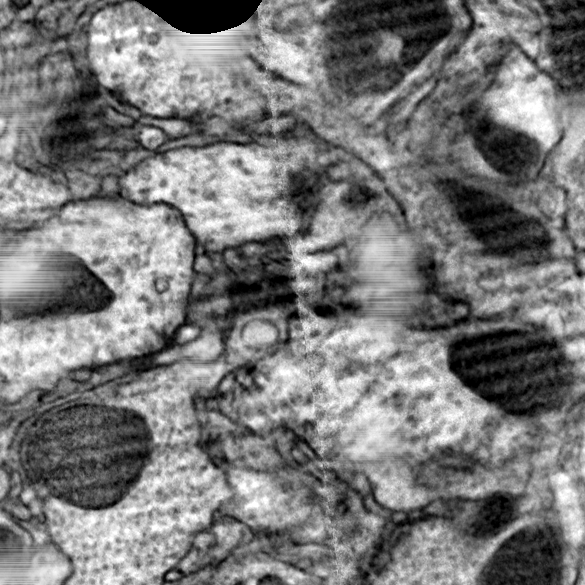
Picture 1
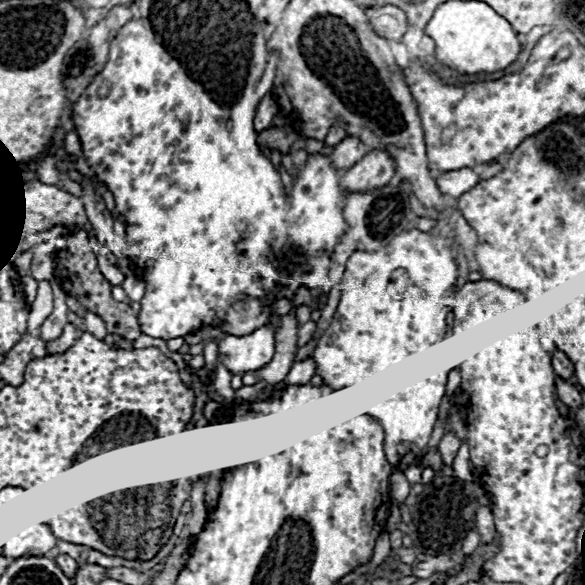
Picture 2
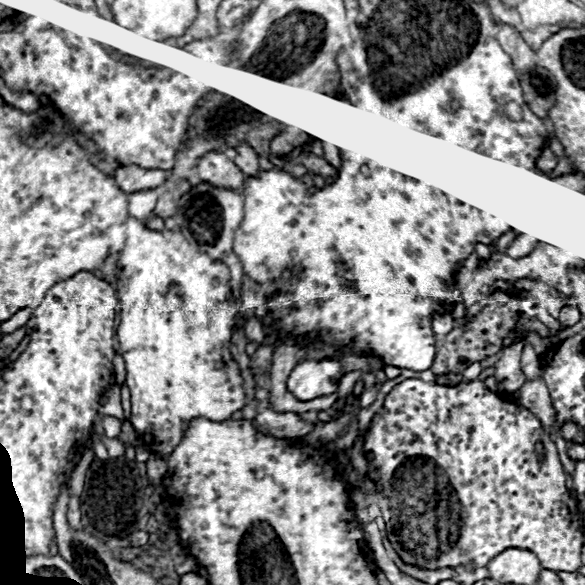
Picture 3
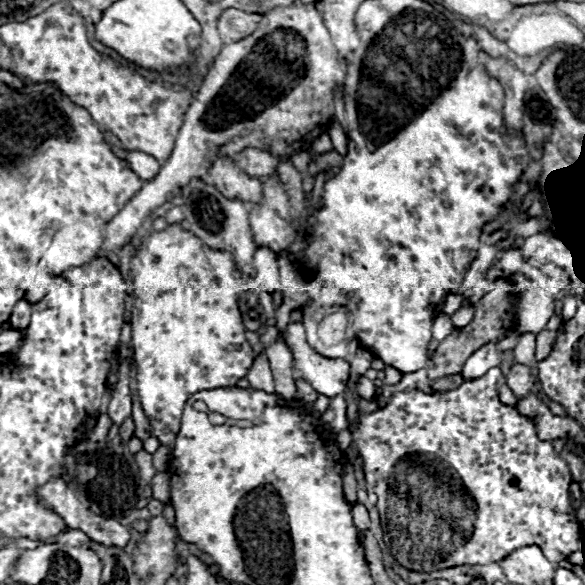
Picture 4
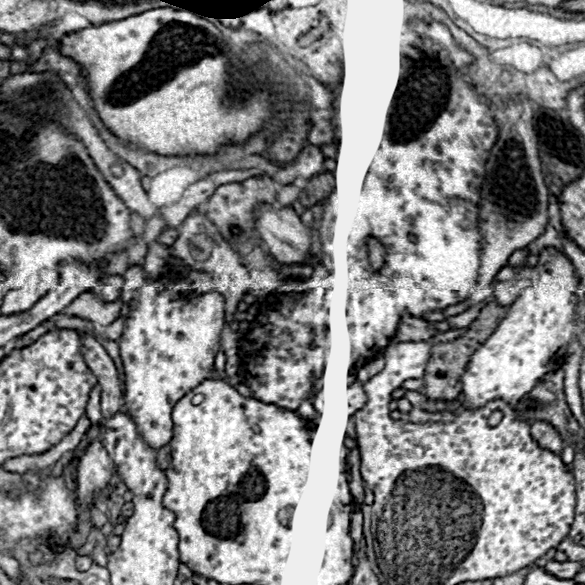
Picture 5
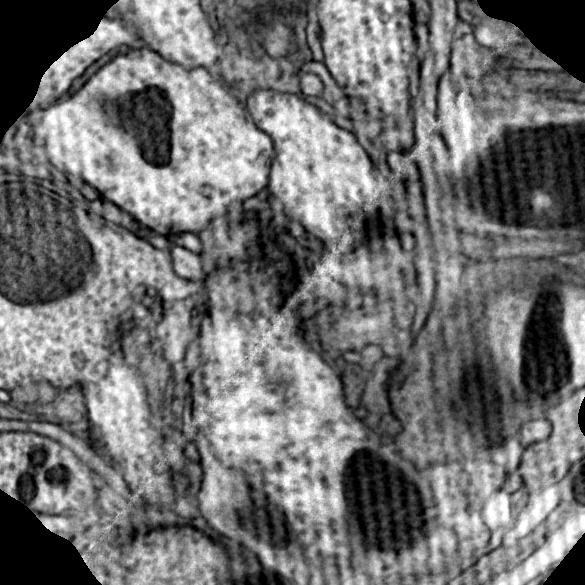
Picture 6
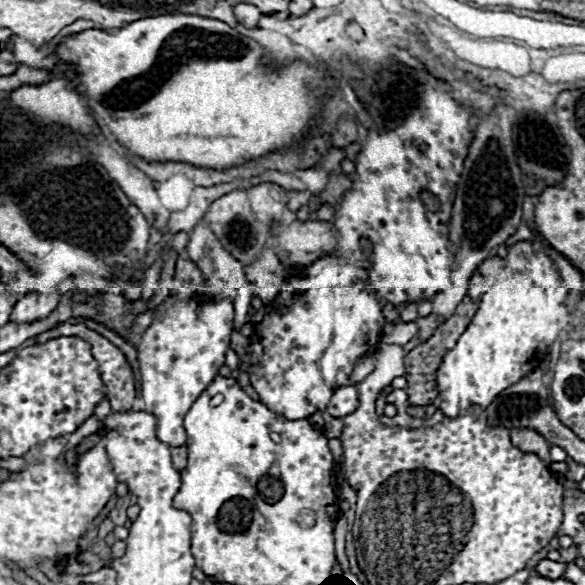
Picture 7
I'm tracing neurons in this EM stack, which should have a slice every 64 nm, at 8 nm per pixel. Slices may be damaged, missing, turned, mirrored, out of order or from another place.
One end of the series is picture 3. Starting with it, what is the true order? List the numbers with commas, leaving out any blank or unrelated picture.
3, 2, 4, 1, 6, 5, 7

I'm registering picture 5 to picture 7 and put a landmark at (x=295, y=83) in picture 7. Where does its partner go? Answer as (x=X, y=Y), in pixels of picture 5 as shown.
(x=274, y=81)

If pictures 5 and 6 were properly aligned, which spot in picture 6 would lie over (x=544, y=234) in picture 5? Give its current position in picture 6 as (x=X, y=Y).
(x=197, y=506)

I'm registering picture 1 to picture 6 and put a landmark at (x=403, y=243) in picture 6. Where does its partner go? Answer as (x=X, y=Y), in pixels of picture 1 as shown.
(x=331, y=178)

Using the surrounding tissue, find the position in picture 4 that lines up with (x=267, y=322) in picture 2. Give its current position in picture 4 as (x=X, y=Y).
(x=306, y=334)

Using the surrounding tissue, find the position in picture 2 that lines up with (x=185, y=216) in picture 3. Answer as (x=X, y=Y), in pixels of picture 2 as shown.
(x=403, y=212)

